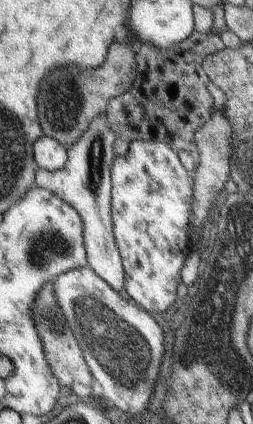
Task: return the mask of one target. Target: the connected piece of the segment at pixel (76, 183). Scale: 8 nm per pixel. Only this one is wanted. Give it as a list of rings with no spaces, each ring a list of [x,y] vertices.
[[[109,114],[101,115],[93,121],[85,137],[77,141],[70,151],[70,160],[63,171],[37,170],[38,185],[43,189],[49,189],[57,197],[65,198],[80,210],[85,222],[85,239],[88,251],[89,265],[104,281],[108,281],[119,292],[125,292],[128,283],[128,271],[125,269],[124,254],[117,243],[117,225],[113,217],[113,165],[116,164],[117,133],[109,125]]]

